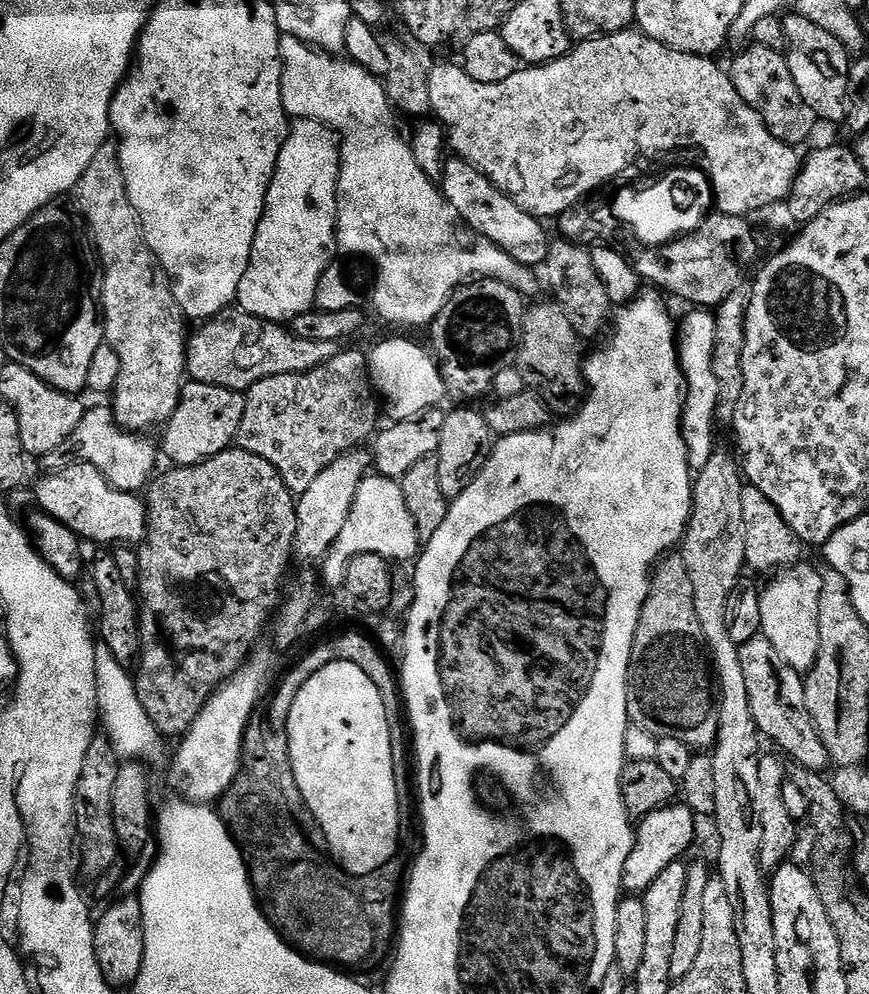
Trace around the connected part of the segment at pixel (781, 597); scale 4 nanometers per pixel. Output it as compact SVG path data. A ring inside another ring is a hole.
M797 562L787 568L781 568L767 585L763 585L762 598L762 626L761 633L794 666L794 670L801 674L811 672L816 665L820 650L820 626L818 610L822 602L822 578L820 568Z

